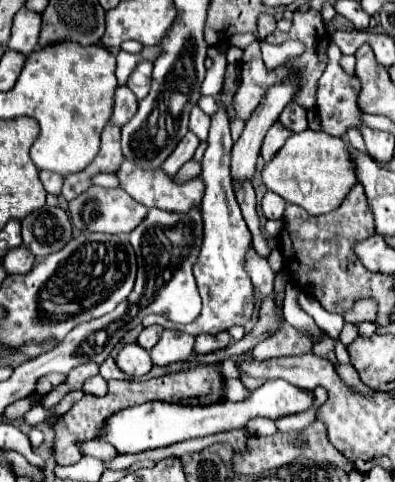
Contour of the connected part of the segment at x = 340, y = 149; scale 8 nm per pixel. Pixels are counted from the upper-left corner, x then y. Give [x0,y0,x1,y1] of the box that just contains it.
[262,129,358,215]

